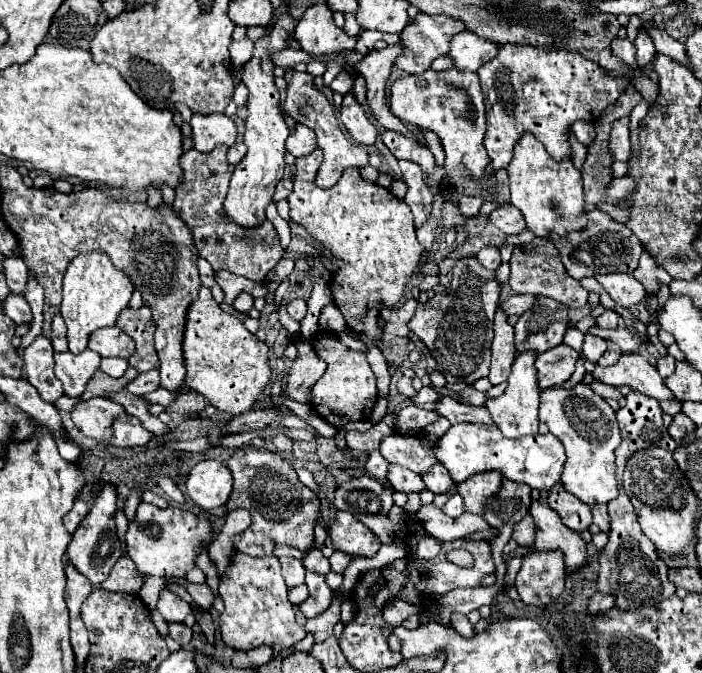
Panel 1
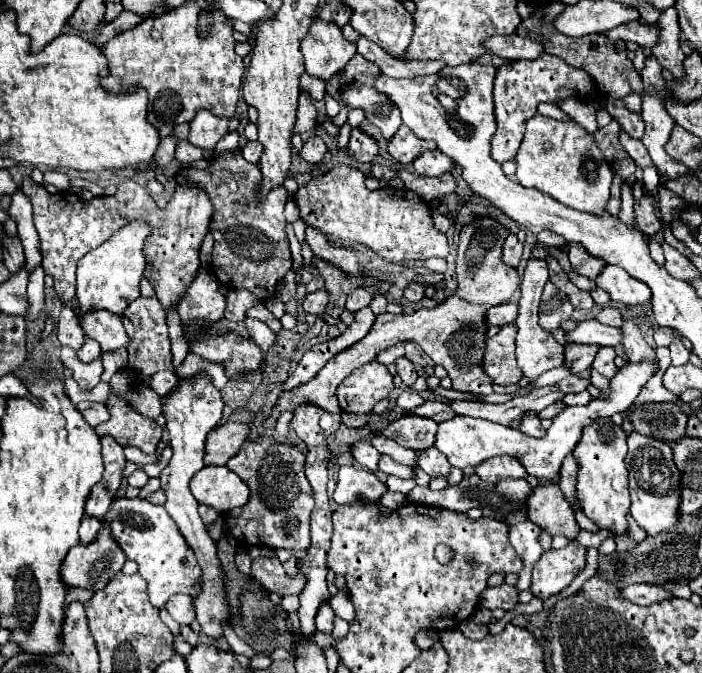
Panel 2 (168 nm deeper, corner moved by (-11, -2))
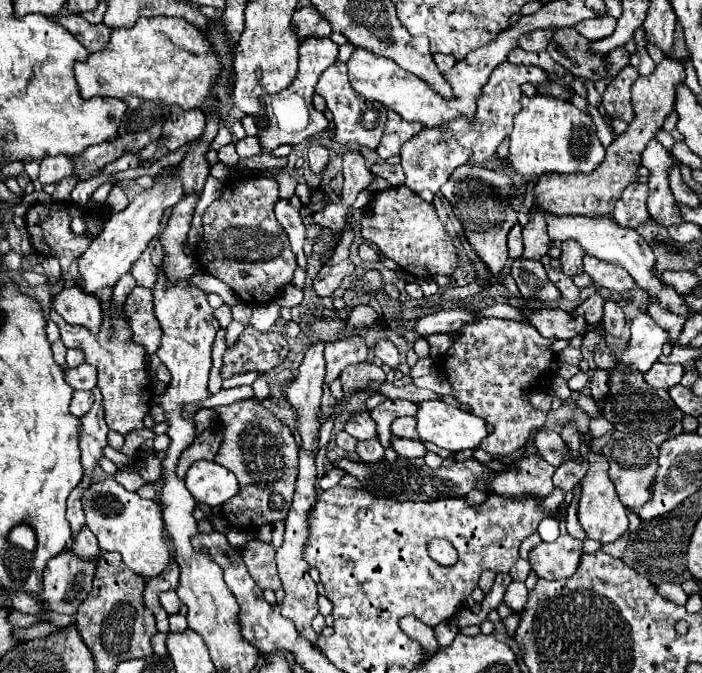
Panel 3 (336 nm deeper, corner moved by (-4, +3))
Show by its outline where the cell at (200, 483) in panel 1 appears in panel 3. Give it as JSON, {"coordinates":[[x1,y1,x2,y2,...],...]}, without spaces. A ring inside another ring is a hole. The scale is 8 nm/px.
{"coordinates":[[199,460,191,464,185,476,185,486,195,502,207,506,221,506,239,492,239,484,233,472,209,460]]}

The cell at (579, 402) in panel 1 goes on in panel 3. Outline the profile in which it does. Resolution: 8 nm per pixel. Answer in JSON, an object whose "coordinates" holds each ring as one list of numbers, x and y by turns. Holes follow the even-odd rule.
{"coordinates":[[589,452,589,462,591,468,587,470,587,476,581,480,581,498,579,498,579,508,577,508,577,516,579,516,579,524,585,530,585,536,591,540,597,540,601,544,609,544,615,542,617,538,621,538,627,532,629,520,627,520,627,508,621,504,621,500,615,494,613,482,607,476,609,466,605,464,605,458,601,454,593,454]]}

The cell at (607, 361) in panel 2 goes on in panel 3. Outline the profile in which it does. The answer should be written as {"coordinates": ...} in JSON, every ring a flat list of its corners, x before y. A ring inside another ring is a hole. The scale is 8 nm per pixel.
{"coordinates":[[595,370,593,372,589,388,591,388,591,398,595,402,601,402,607,396,607,378,609,378,609,374,605,370]]}

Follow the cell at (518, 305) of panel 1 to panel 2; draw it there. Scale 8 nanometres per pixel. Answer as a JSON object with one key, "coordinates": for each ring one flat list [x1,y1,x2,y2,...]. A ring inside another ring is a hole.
{"coordinates":[[518,303,496,305,488,311,488,325,508,325,514,323,516,317,518,317]]}

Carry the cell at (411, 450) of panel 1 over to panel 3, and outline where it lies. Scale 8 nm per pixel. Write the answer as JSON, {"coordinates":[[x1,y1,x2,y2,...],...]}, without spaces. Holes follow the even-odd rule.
{"coordinates":[[359,412,359,414,351,416,345,422,345,428,343,430,347,430,347,434,351,434,357,440,369,440,369,438,375,438,377,436,375,422,369,416,369,412]]}

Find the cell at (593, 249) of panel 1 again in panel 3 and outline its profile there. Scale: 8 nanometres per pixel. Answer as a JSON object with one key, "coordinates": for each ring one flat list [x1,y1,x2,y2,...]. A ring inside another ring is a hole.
{"coordinates":[[565,240,563,244,561,244,561,264,563,264,563,272,565,274,569,274,569,276,575,276,575,274,581,274,583,272,583,262,581,262,581,258,583,258,583,248,577,244,577,242,573,242,573,240]]}

